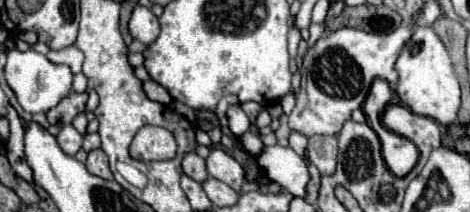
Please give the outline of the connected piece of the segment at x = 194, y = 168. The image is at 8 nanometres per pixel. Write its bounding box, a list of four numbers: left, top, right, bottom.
[182,153,208,183]

